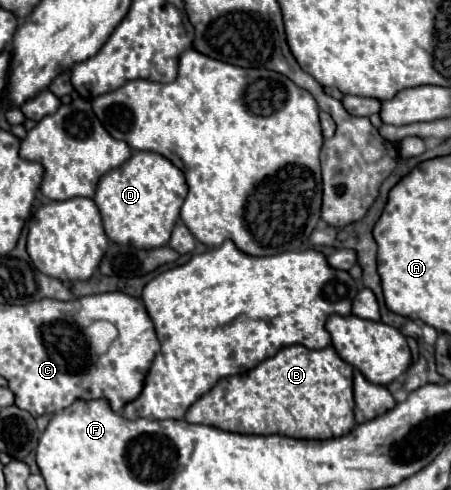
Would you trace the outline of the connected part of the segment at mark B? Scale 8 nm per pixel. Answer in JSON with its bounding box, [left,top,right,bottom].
[188,345,354,439]

